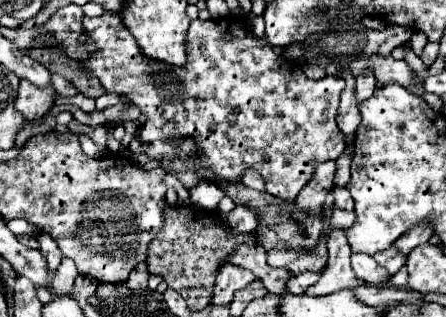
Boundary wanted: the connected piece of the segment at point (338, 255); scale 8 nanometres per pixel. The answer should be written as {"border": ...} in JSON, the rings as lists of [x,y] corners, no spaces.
{"border":[[[343,228],[333,230],[329,234],[327,250],[329,250],[327,270],[317,284],[313,284],[305,290],[305,294],[323,296],[323,294],[333,294],[337,290],[349,288],[349,286],[363,284],[361,280],[357,280],[357,276],[353,276],[353,270],[351,270],[351,264],[349,264],[351,248],[349,248],[349,242],[347,242],[347,236],[345,236]]]}

